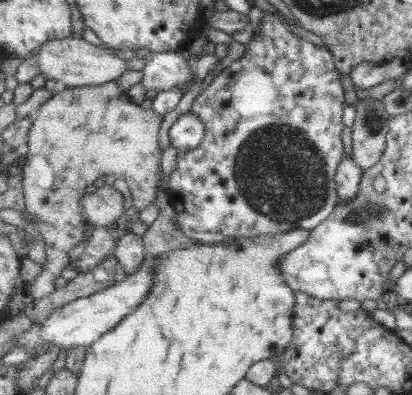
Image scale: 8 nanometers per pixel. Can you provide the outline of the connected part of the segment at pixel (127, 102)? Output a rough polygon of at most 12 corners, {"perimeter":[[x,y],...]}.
{"perimeter":[[113,80],[38,110],[20,187],[55,292],[106,175],[157,199],[163,116]]}

